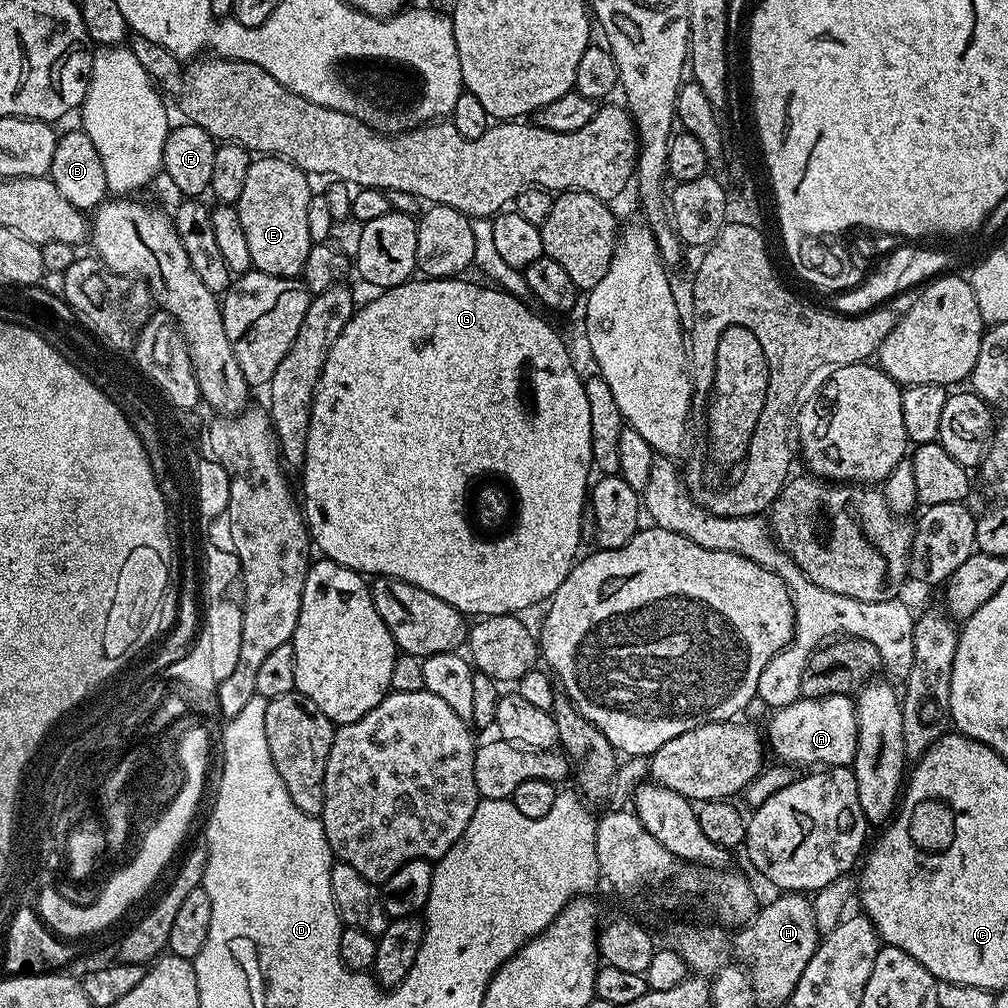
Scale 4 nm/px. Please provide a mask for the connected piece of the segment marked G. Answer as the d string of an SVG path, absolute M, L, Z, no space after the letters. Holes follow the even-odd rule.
M413 278L405 284L381 291L365 308L357 307L353 311L350 322L346 322L346 330L338 334L338 342L334 342L330 350L330 358L326 358L326 366L322 370L322 378L312 403L310 434L306 436L302 469L304 523L308 526L311 543L320 547L321 557L353 568L358 573L372 578L393 576L410 582L426 590L426 594L442 598L442 602L454 606L468 618L524 614L527 608L535 604L543 605L551 601L558 586L562 586L576 563L576 551L582 547L582 514L590 500L588 475L594 472L590 446L590 406L586 403L584 380L576 373L563 338L538 313L531 312L521 297L511 296L495 286L483 288L480 284L471 284L464 279L468 278ZM523 376L532 387L532 404L536 407L533 416L528 413L524 396L520 393L520 379ZM483 472L492 472L488 474L495 474L505 480L516 480L512 489L516 491L518 499L524 500L524 512L520 516L520 528L516 528L515 534L481 538L474 531L466 511L466 501L470 496L468 483Z

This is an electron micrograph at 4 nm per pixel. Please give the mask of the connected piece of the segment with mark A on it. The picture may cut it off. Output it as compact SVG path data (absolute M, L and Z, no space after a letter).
M828 695L822 699L801 697L790 706L777 708L769 716L769 749L781 763L793 766L851 767L857 752L855 701L846 695Z

